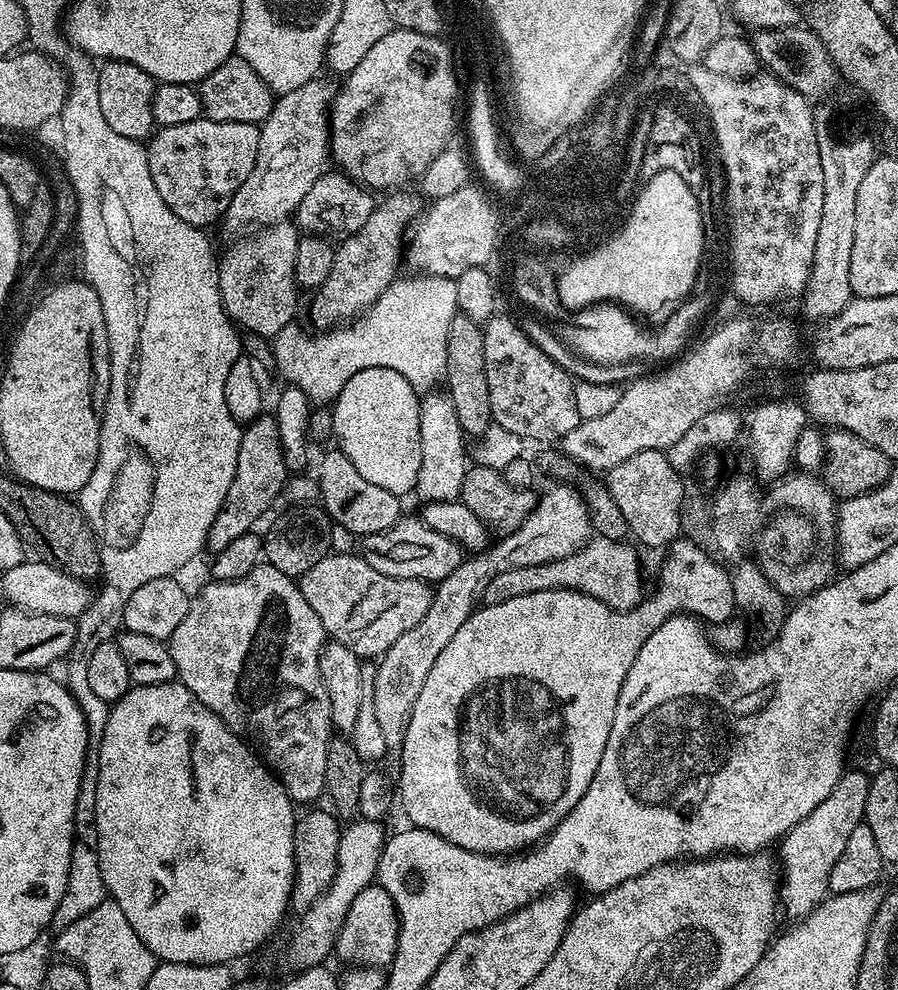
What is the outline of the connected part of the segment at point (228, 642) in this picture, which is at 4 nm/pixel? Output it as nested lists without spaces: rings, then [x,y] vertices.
[[[261,562],[257,564],[256,567],[251,568],[249,572],[245,574],[245,576],[238,578],[237,580],[216,580],[215,582],[211,583],[212,584],[206,585],[205,588],[197,594],[197,596],[195,593],[195,595],[191,597],[186,618],[182,618],[182,626],[178,626],[178,630],[174,630],[174,634],[166,642],[168,649],[170,650],[170,654],[174,658],[174,666],[176,667],[176,674],[179,683],[188,687],[194,694],[194,698],[198,698],[198,702],[202,702],[202,706],[206,706],[209,710],[211,710],[211,712],[218,714],[220,721],[222,721],[222,723],[226,725],[229,730],[235,732],[241,740],[247,742],[253,749],[255,749],[257,753],[259,753],[264,763],[267,764],[277,776],[279,776],[280,783],[283,784],[284,789],[286,789],[288,792],[289,798],[291,798],[293,802],[295,802],[297,805],[308,803],[308,805],[311,805],[313,802],[316,802],[311,802],[311,800],[316,800],[319,798],[319,796],[323,797],[325,795],[324,779],[326,778],[326,754],[328,753],[328,743],[334,739],[334,727],[332,724],[332,711],[330,710],[330,698],[326,694],[326,686],[322,682],[322,674],[320,673],[320,654],[323,652],[326,643],[326,633],[324,627],[322,626],[322,622],[318,618],[318,614],[314,614],[314,610],[310,610],[310,602],[306,602],[306,598],[302,598],[299,583],[297,583],[293,577],[282,574],[282,570],[278,570],[272,564],[267,562]]]

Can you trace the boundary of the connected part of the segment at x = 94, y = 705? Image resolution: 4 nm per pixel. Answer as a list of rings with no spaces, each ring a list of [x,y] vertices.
[[[117,592],[108,594],[108,597],[100,596],[100,594],[95,595],[91,603],[86,606],[84,613],[75,617],[76,637],[74,638],[74,646],[62,659],[54,662],[50,669],[50,675],[59,684],[66,686],[68,693],[78,702],[88,727],[88,743],[92,746],[99,745],[100,739],[104,737],[104,727],[108,721],[110,706],[105,700],[98,698],[98,694],[94,694],[94,689],[90,687],[86,666],[90,662],[90,654],[94,654],[94,650],[98,650],[98,646],[102,646],[102,642],[112,640],[121,631],[127,601],[127,596]]]

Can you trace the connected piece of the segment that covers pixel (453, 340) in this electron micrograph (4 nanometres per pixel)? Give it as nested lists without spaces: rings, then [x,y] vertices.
[[[459,312],[450,324],[447,339],[447,374],[444,382],[445,385],[448,384],[446,392],[451,398],[459,425],[462,426],[465,435],[478,438],[493,421],[489,386],[486,383],[484,332],[477,321]]]

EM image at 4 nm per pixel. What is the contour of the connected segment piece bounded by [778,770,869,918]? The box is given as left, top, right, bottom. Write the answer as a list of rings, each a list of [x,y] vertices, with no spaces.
[[[852,770],[845,771],[844,775],[840,777],[838,786],[834,786],[834,790],[830,790],[829,796],[823,802],[818,802],[818,806],[814,806],[814,810],[810,814],[806,814],[806,818],[802,818],[802,822],[795,824],[779,841],[780,860],[778,856],[778,864],[782,869],[782,879],[778,884],[778,900],[783,911],[785,908],[790,915],[796,916],[792,918],[809,916],[829,895],[830,870],[834,870],[834,862],[838,862],[842,850],[846,850],[846,841],[849,840],[854,826],[858,826],[864,819],[868,782],[867,775],[863,776],[862,773],[852,772]]]

